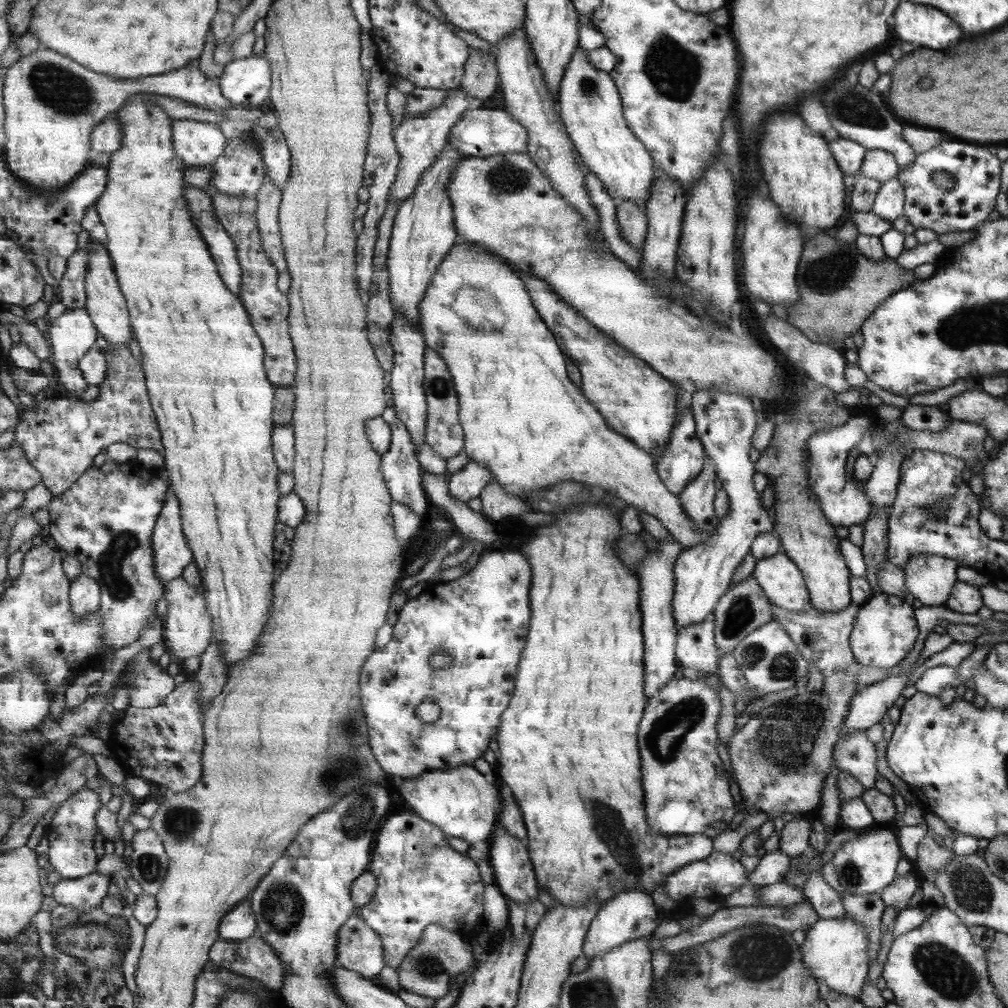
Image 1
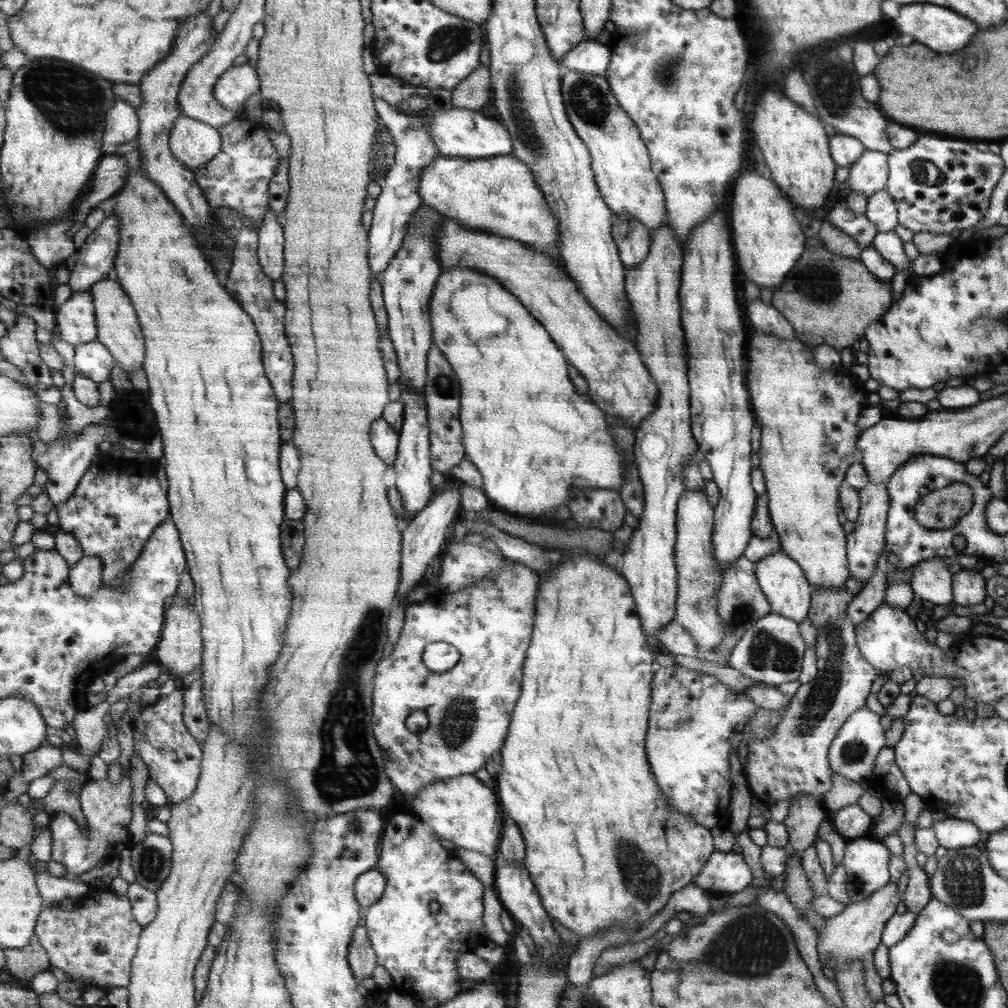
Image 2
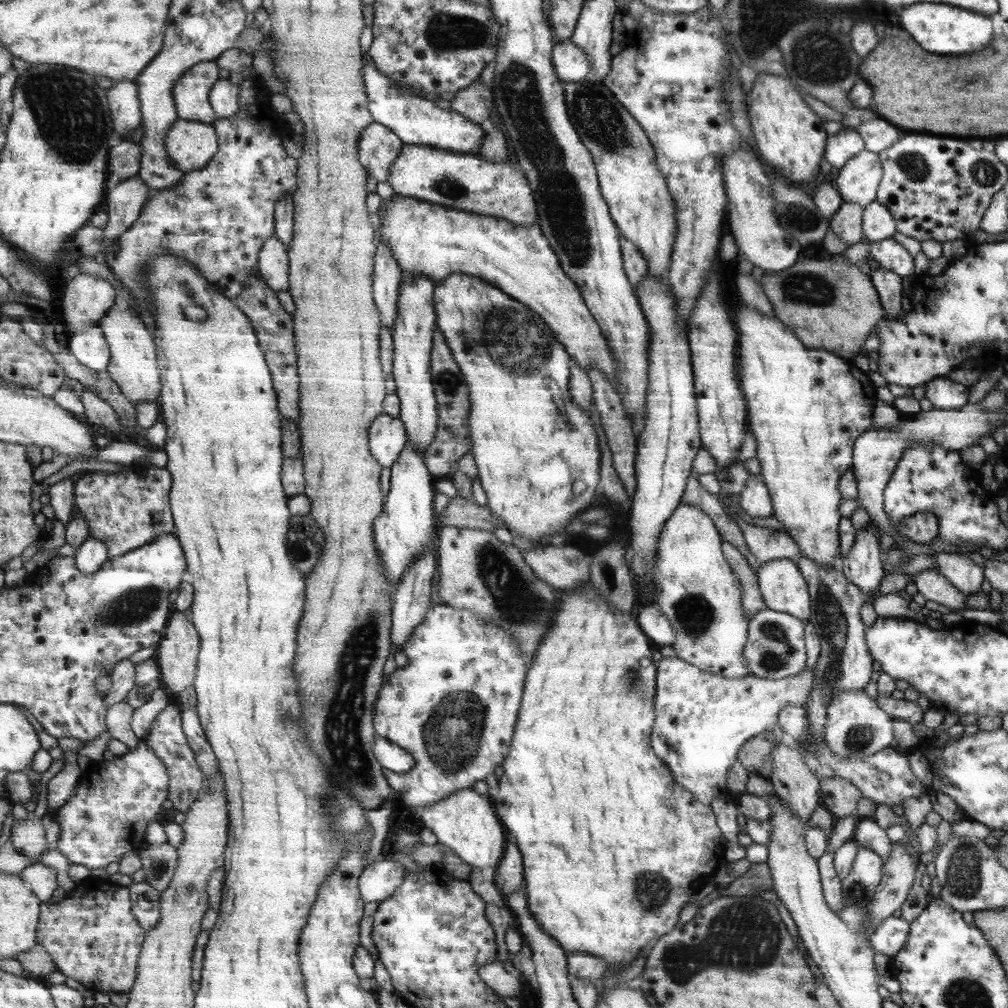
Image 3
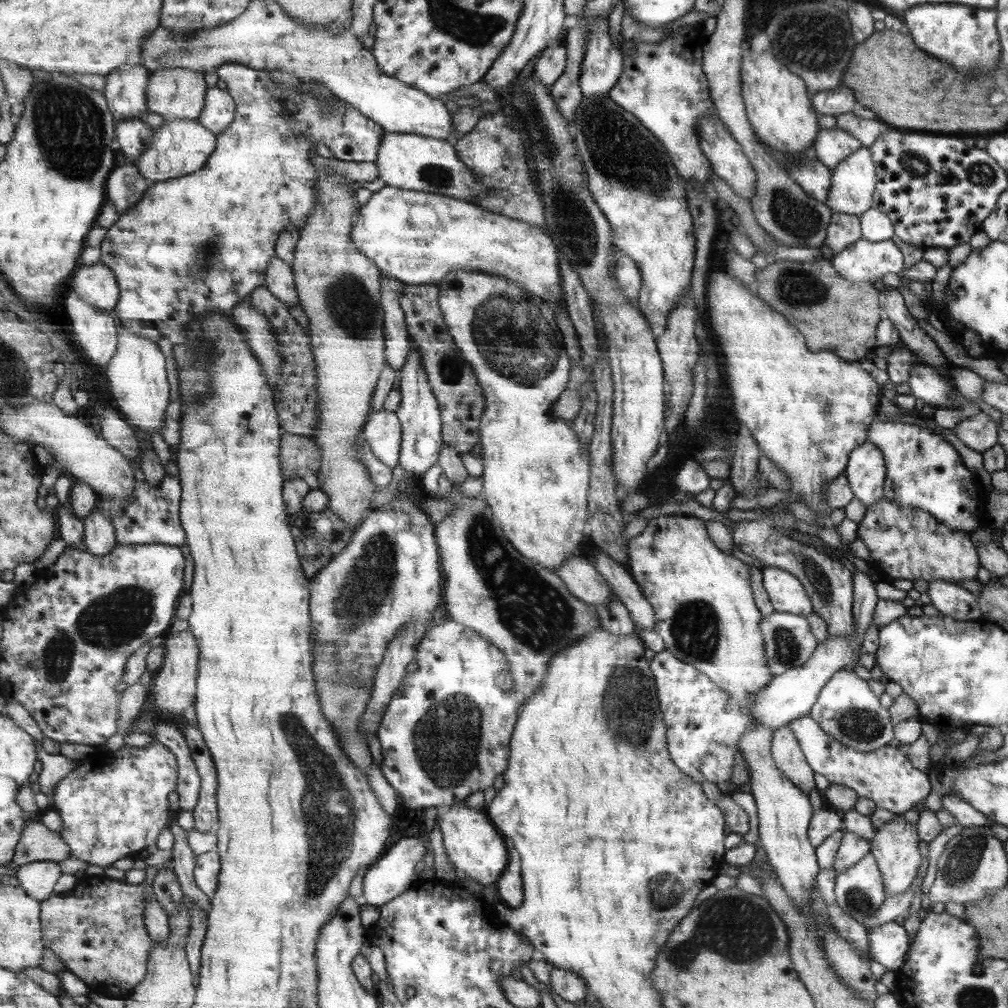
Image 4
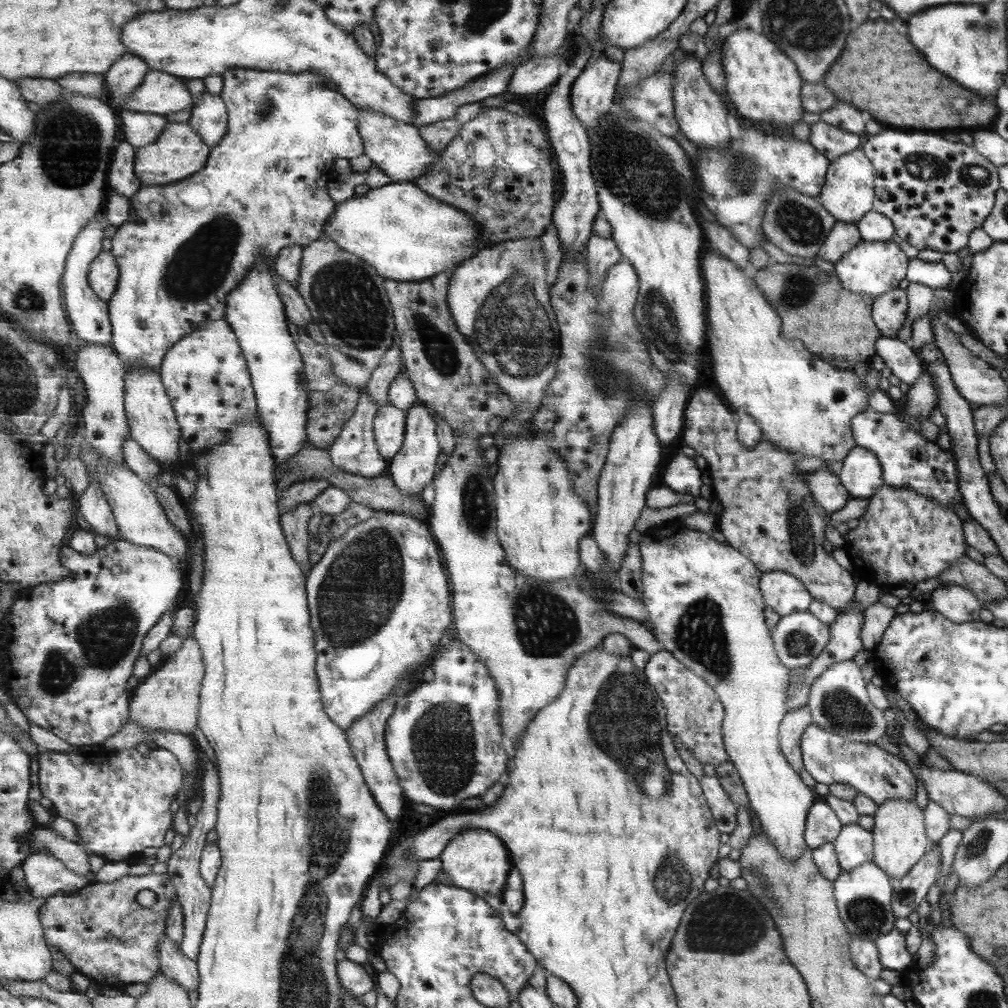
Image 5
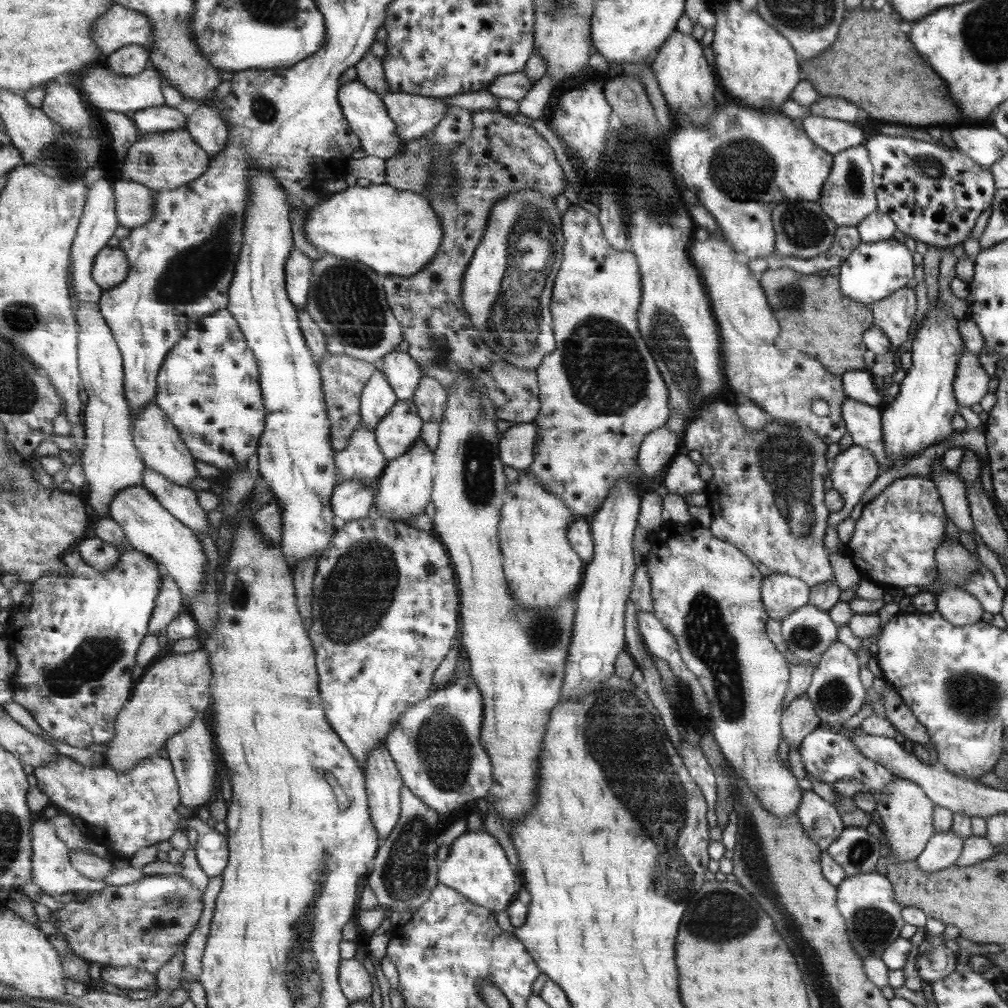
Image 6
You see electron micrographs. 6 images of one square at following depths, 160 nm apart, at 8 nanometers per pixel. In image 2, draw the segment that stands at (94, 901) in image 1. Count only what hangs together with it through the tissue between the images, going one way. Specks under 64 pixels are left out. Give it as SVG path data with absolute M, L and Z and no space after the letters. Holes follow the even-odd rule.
M53 860L47 862L47 871L36 875L36 881L46 905L51 901L61 903L67 898L80 903L93 887L91 883L72 881L65 867ZM63 875L67 876L62 877Z

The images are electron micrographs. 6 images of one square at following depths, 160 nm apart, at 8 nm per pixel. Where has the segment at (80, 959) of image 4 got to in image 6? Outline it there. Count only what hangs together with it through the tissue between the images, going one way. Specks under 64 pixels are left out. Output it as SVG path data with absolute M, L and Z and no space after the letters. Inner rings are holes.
M171 874L169 876L153 876L147 875L144 876L141 880L138 880L137 883L115 887L109 886L107 889L103 889L101 892L91 894L91 899L89 901L82 902L71 902L64 906L64 908L57 912L53 912L51 915L52 922L58 922L57 932L63 933L65 938L68 938L68 941L71 943L73 950L77 953L77 956L81 956L83 960L87 960L89 963L97 963L101 966L102 969L107 968L137 968L141 972L149 972L149 974L158 975L161 971L161 968L164 968L166 965L173 960L173 957L177 957L177 954L180 950L184 950L186 947L186 942L188 938L197 930L199 926L199 916L203 914L203 894L193 886L189 884L187 880L181 874Z

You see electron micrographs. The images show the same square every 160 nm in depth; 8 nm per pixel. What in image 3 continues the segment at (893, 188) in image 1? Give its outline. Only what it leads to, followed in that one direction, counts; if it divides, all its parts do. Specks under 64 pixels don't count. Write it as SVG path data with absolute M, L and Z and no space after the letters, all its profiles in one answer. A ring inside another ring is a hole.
M876 200L864 206L862 222L863 235L871 243L892 238L896 231L896 219Z

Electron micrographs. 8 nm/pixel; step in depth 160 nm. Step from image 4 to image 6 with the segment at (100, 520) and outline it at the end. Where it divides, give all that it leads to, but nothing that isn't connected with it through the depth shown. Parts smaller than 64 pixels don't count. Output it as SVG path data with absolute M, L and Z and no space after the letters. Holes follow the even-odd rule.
M78 304L80 324L80 374L90 399L84 410L86 446L81 466L86 472L87 496L84 502L104 519L110 514L110 504L124 489L143 485L146 466L134 441L134 416L125 396L124 357L113 329L109 326L100 305Z

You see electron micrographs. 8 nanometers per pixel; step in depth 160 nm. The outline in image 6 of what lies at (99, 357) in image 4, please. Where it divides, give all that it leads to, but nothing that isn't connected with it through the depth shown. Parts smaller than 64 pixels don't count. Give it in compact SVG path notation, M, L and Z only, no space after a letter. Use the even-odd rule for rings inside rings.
M102 169L102 171L103 175L100 179L96 180L88 190L88 202L84 208L84 215L82 216L77 236L74 238L72 260L73 268L71 274L74 276L73 286L75 294L77 294L77 300L81 303L93 303L98 305L105 290L103 290L93 278L92 270L94 262L96 256L107 246L107 244L109 244L109 240L115 236L116 230L120 227L120 220L116 211L117 197L115 194L114 183L104 175L104 169Z

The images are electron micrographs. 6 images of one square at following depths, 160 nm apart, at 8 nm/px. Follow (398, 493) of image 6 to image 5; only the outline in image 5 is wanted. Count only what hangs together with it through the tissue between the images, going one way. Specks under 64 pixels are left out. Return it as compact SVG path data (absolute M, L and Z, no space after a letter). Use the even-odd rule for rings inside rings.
M417 400L415 407L408 412L408 424L404 446L399 454L390 459L388 476L395 480L399 491L409 496L421 496L427 486L434 485L438 471L439 456L441 456L440 440L437 436L437 421L433 419L433 413L421 400Z

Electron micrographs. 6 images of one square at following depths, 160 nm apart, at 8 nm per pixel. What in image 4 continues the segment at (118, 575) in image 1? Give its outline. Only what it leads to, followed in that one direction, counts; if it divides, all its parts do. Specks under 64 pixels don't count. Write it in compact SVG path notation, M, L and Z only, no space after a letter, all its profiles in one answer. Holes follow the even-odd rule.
M167 476L161 485L153 486L147 482L137 482L135 491L131 493L130 502L120 504L99 495L97 509L113 520L117 529L118 544L167 544L183 546L187 544L187 531L183 526L179 510L181 510L181 480Z

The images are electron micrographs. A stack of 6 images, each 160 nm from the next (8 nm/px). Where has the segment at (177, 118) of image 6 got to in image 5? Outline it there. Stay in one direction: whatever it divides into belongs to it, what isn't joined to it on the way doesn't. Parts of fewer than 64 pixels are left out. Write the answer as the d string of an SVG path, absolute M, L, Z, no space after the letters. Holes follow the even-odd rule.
M125 110L119 113L119 123L121 136L139 149L155 144L169 124L169 120L163 115Z

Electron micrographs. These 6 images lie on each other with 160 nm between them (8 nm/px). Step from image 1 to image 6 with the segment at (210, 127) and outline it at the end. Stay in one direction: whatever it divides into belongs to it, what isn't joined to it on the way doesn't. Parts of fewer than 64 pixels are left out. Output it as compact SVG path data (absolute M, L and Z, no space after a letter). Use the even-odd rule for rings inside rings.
M187 129L169 132L145 133L129 152L124 166L121 168L123 177L144 184L156 192L160 190L177 190L197 180L209 170L212 158L193 139Z

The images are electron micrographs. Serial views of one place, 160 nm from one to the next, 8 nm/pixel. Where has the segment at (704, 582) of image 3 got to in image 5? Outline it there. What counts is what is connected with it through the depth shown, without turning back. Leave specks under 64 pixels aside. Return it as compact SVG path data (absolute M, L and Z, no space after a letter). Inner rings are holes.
M670 522L662 526L660 530L645 531L638 544L638 549L641 557L641 582L643 592L640 601L646 606L649 622L649 628L657 639L657 642L662 646L663 650L672 653L681 664L684 664L693 673L700 676L706 681L715 691L723 705L722 718L722 740L724 741L724 751L728 753L728 760L737 771L741 779L743 788L745 789L749 806L753 813L757 815L759 827L768 840L775 845L777 852L787 860L797 860L801 856L801 852L806 849L804 842L804 826L808 816L808 808L812 806L813 792L799 780L795 769L785 760L784 754L781 754L780 738L777 738L777 726L786 714L785 706L785 691L789 686L790 670L781 664L779 657L776 655L775 645L772 643L771 630L768 629L767 622L764 620L764 604L763 594L760 592L760 576L762 573L738 549L734 549L732 545L727 545L718 536L709 536L704 532L699 532L697 529L690 529L679 524L679 522Z

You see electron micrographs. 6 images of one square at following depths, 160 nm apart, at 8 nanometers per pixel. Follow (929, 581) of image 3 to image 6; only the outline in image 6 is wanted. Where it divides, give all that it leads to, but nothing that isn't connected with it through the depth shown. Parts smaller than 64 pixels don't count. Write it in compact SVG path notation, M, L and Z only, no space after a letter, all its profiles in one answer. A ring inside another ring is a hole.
M963 588L945 589L935 594L936 611L951 625L973 625L981 621L981 606Z

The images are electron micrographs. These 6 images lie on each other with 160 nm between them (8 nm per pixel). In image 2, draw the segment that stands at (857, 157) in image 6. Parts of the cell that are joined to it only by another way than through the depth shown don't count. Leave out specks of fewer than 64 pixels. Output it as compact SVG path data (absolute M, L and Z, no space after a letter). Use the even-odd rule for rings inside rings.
M865 150L860 158L848 168L846 186L850 191L871 196L884 188L888 180L886 153Z

